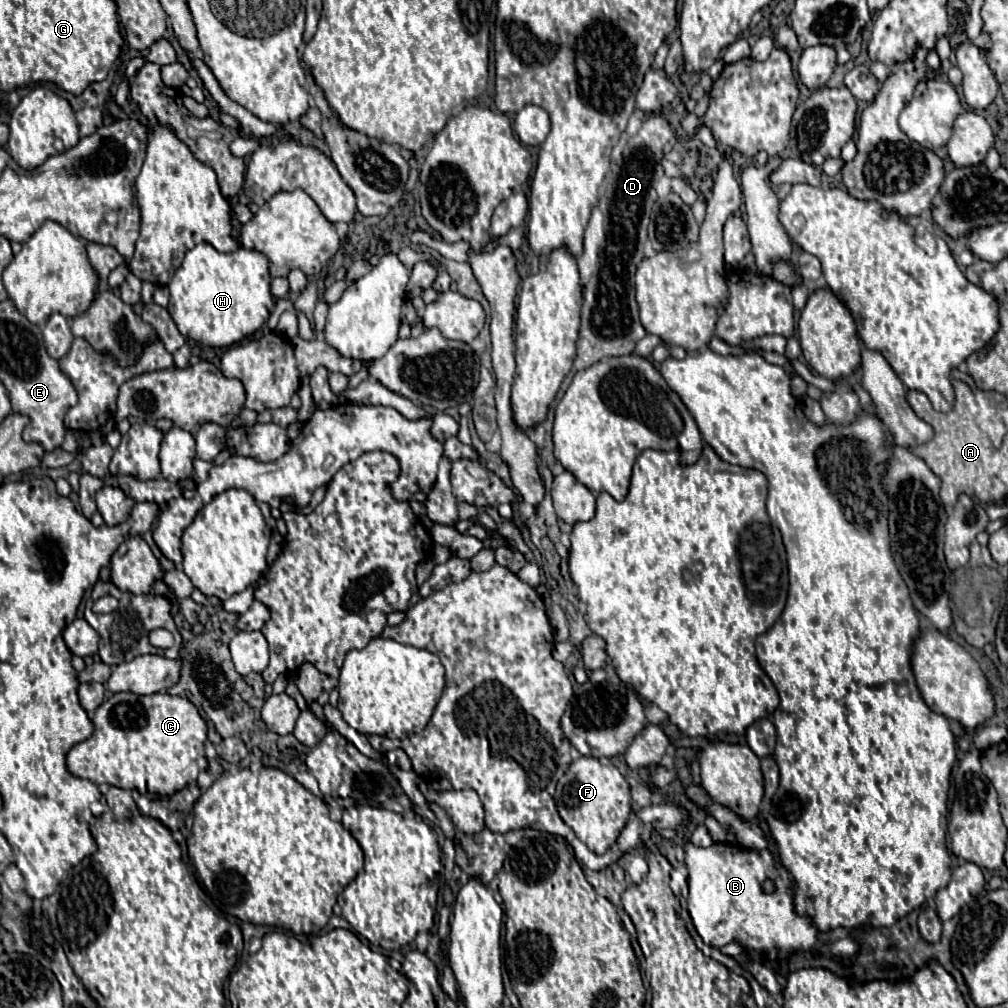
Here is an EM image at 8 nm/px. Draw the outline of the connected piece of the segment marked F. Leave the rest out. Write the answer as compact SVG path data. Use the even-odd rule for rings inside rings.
M596 757L576 759L556 787L556 809L566 825L574 829L578 839L596 855L606 853L618 839L630 815L630 787L616 767L604 765Z

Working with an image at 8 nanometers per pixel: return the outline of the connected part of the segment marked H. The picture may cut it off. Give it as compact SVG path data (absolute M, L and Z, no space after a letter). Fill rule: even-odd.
M208 243L190 249L168 283L172 315L178 331L184 337L210 347L228 347L258 331L270 317L274 297L270 293L268 257L250 249L220 253Z

